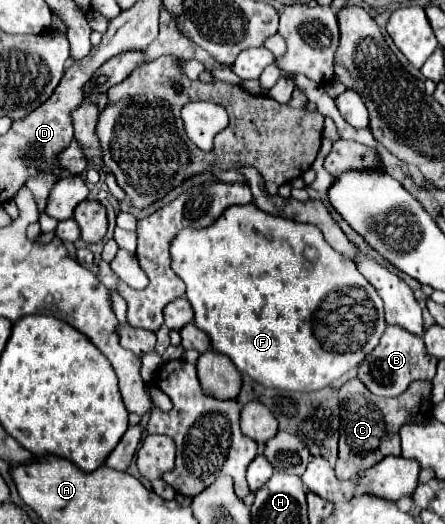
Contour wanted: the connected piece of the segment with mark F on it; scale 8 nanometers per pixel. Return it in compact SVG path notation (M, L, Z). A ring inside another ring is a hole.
M247 203L229 207L209 227L183 229L171 241L171 269L187 285L185 297L195 311L195 325L209 335L211 347L227 355L239 373L249 375L263 387L281 391L319 391L331 385L377 347L387 327L383 301L375 287L357 271L349 257L343 257L327 245L317 227L313 227L315 237L307 233L307 229L311 227L269 215L257 205ZM249 219L257 219L257 225L251 225ZM307 245L317 251L317 269L313 269L313 263L309 263L309 269L303 265L307 263ZM347 287L363 287L373 303L363 305L361 311L339 311L333 305L321 309L321 303L329 293Z

